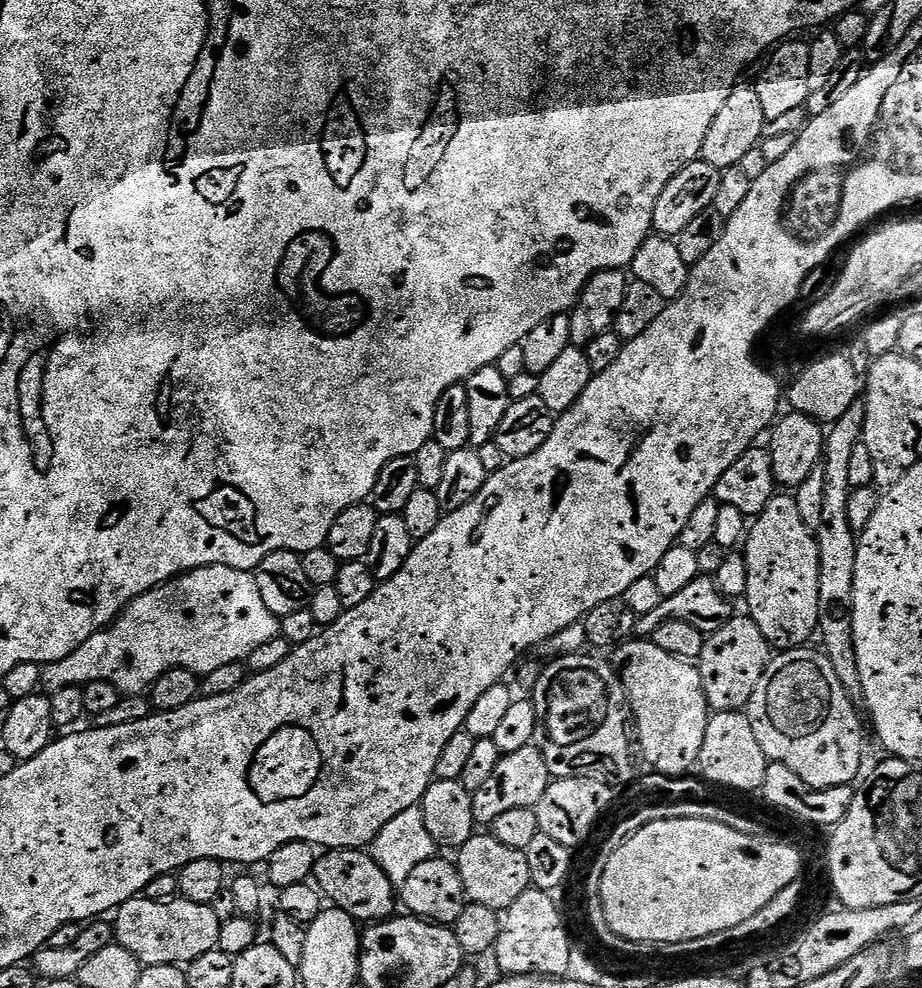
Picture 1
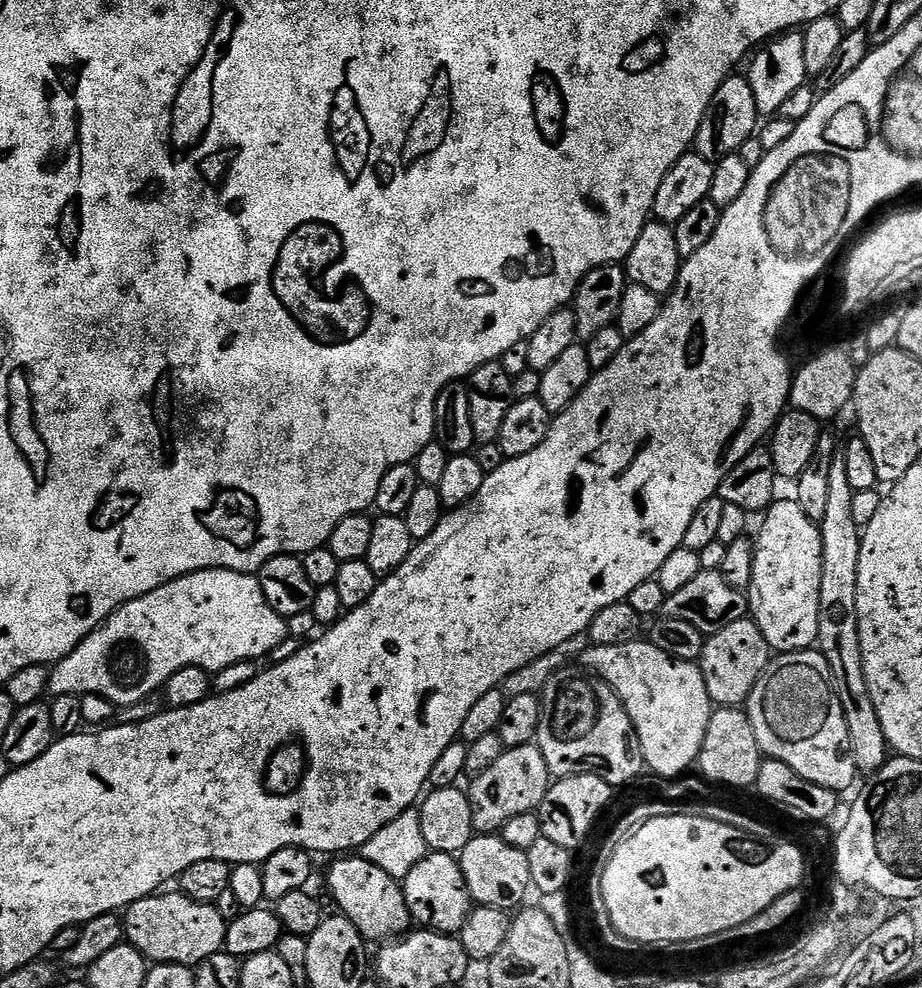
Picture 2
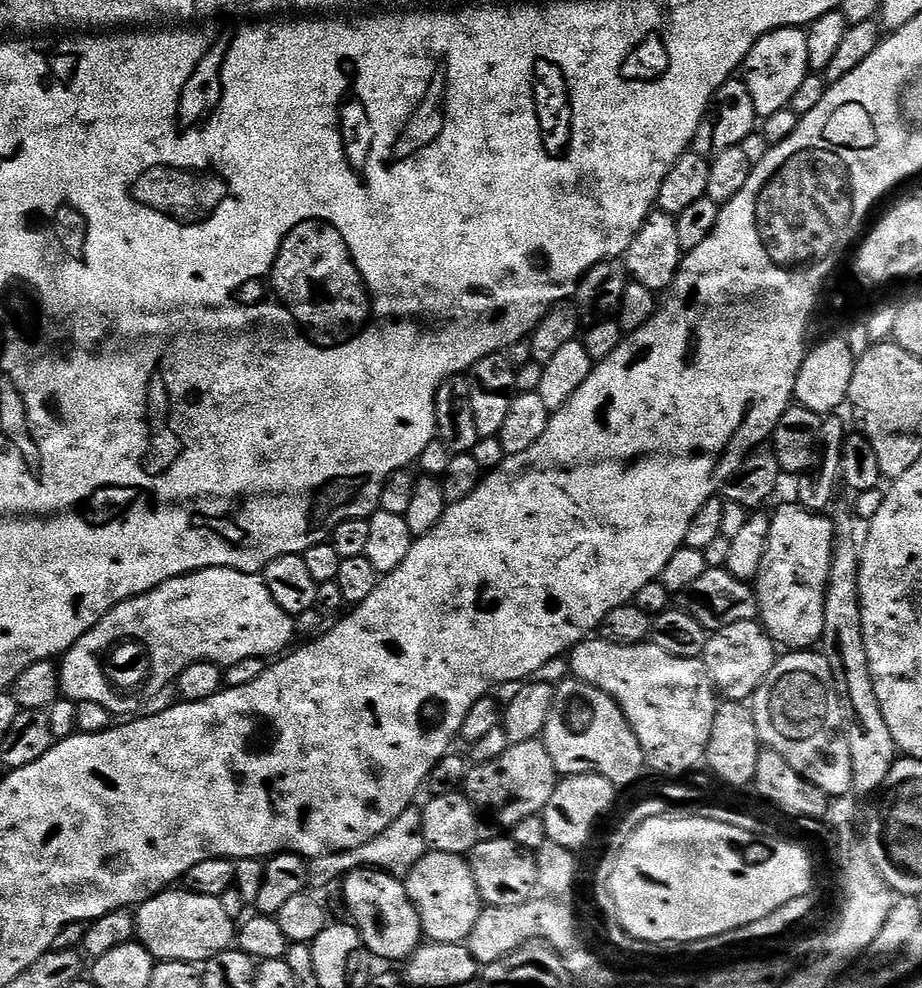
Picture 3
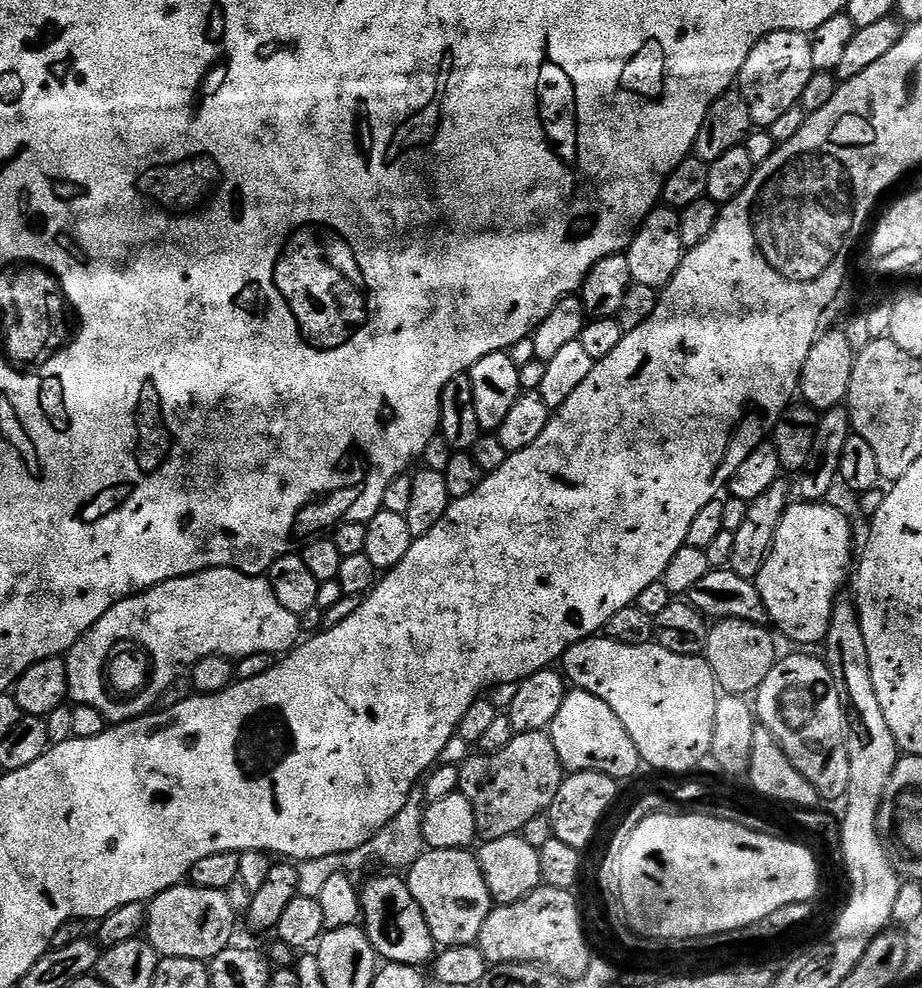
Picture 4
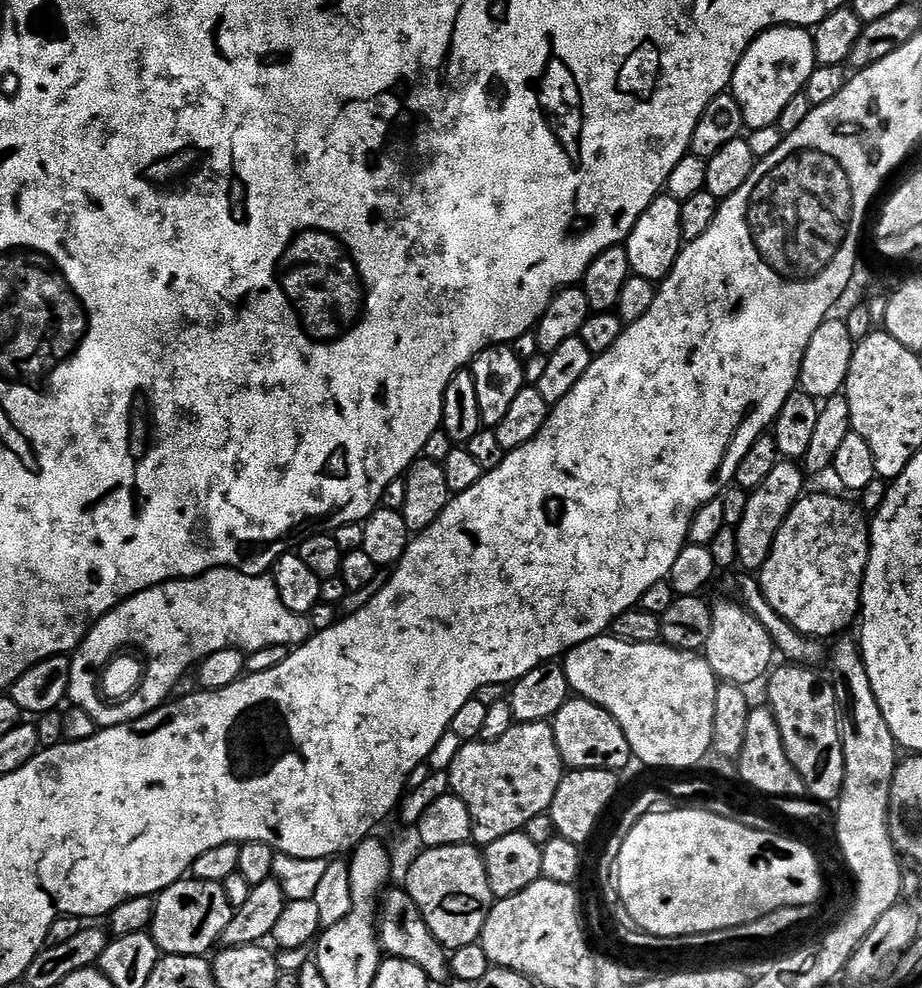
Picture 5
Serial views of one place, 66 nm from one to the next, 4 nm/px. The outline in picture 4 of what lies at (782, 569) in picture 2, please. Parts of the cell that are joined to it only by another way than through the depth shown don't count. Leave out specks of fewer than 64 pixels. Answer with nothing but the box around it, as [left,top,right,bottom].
[755,502,853,644]

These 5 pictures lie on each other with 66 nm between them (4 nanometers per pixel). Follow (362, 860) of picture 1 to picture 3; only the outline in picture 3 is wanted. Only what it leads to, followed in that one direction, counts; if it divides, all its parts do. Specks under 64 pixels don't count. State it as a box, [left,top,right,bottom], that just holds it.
[343,868,422,961]

